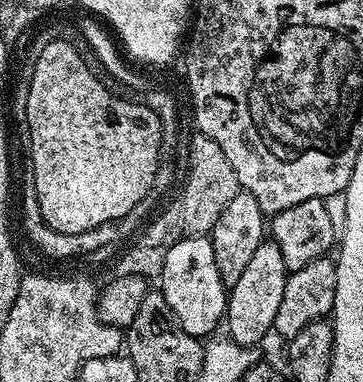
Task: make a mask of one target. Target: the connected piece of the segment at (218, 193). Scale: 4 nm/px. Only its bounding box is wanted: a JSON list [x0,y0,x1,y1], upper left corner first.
[180,133,240,237]

